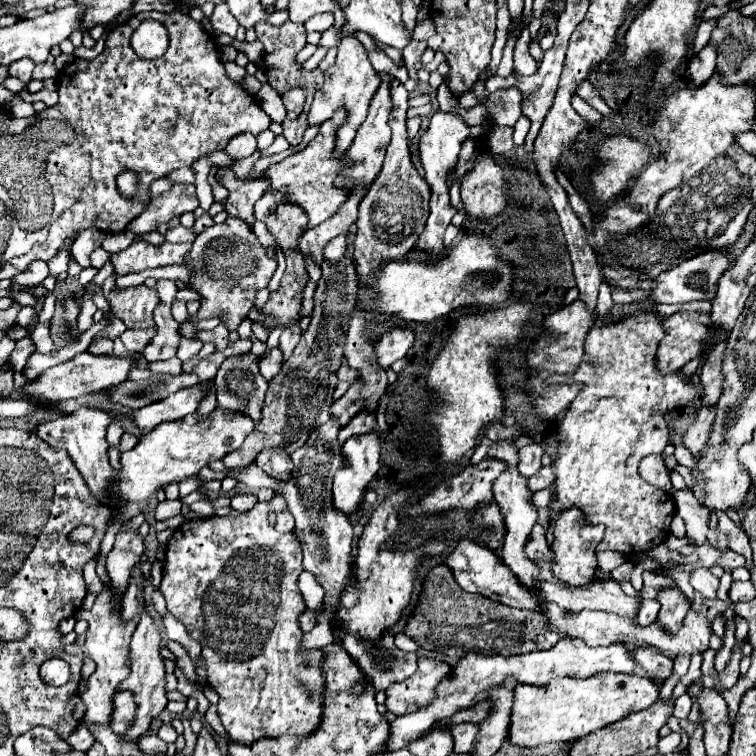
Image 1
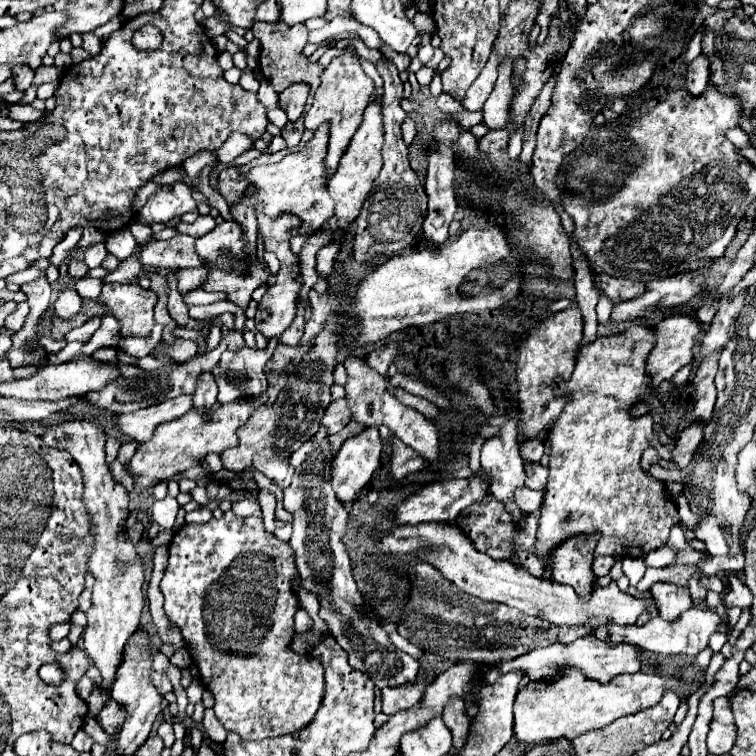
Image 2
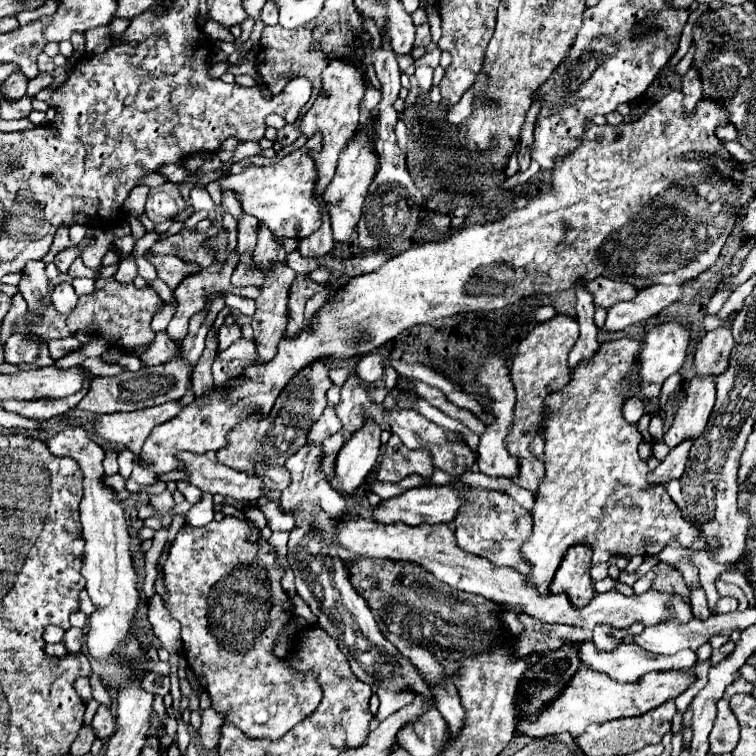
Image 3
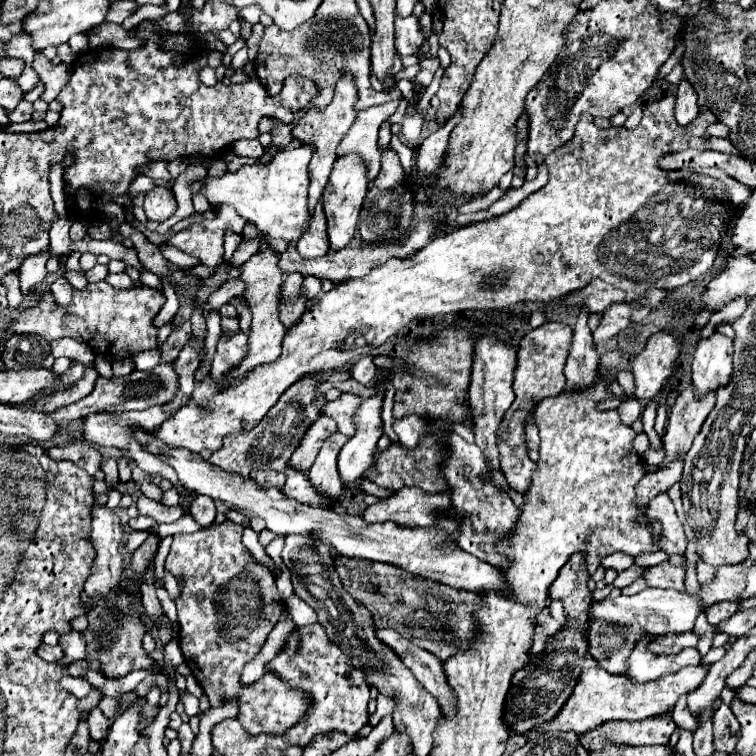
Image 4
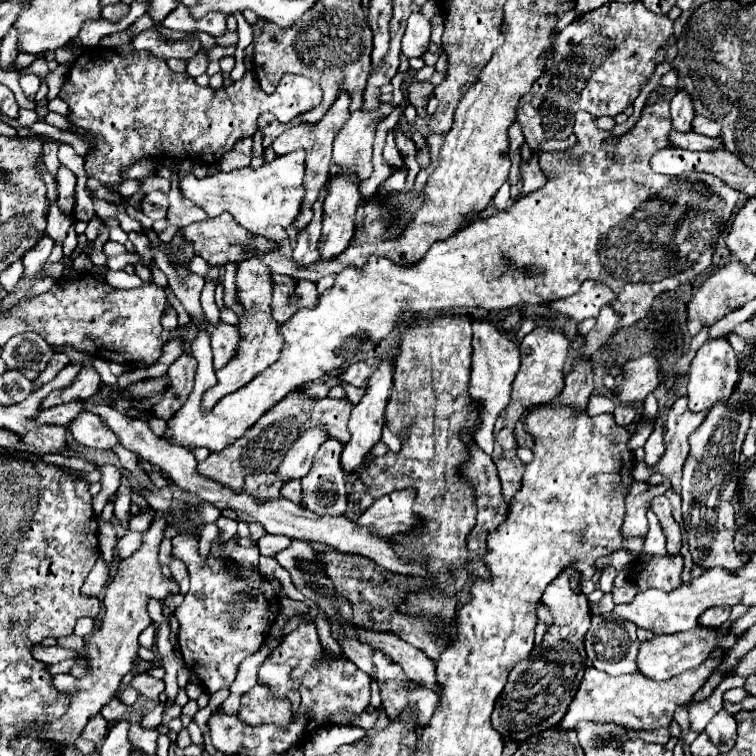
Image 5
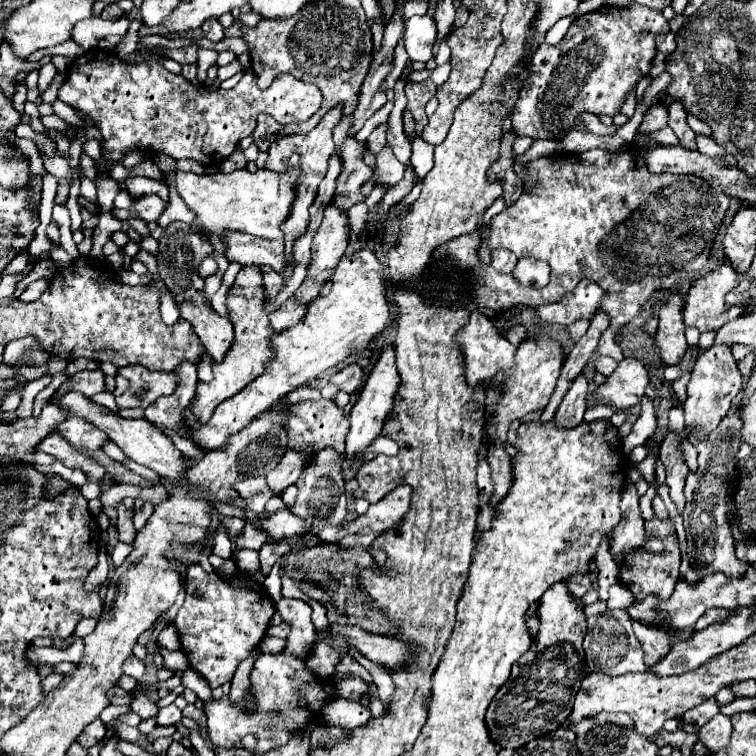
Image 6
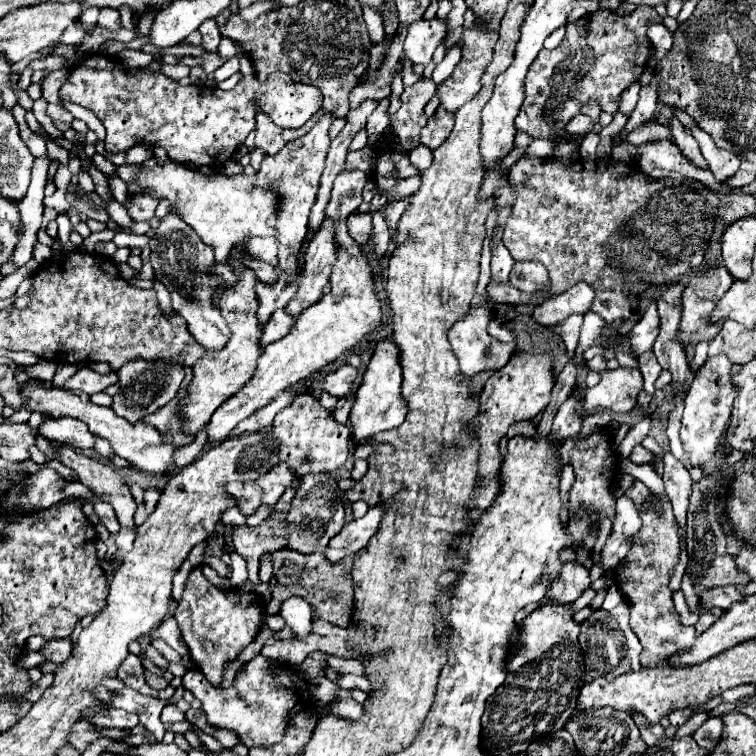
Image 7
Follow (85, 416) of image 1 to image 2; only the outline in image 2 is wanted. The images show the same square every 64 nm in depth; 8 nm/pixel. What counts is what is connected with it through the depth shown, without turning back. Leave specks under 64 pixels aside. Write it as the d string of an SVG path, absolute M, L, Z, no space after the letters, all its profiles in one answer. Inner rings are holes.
M70 420L58 426L48 426L42 440L52 448L70 452L76 464L80 466L84 476L84 504L92 514L94 524L94 550L88 560L88 570L96 576L96 584L92 590L92 608L86 612L88 624L84 632L84 650L102 674L102 684L94 686L92 694L86 698L88 716L96 718L100 714L100 708L104 708L104 704L110 700L110 688L116 680L116 670L122 662L124 646L140 624L140 614L145 606L142 593L142 584L145 581L144 568L134 546L128 542L120 542L116 538L120 524L124 524L130 510L126 488L116 482L106 464L104 428L94 420Z

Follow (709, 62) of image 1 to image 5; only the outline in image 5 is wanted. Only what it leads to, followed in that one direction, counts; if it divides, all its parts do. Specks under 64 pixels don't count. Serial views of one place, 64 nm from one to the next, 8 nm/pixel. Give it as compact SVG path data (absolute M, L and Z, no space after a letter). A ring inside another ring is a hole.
M680 88L676 92L676 96L672 98L670 114L672 114L672 124L678 132L688 132L692 128L692 120L696 116L696 110L692 104L692 96L688 96L688 92L684 92L684 88Z

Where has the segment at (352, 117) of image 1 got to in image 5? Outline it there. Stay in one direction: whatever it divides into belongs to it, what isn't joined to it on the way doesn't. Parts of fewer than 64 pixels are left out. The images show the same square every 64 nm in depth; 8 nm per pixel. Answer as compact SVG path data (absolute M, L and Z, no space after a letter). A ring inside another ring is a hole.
M340 92L340 96L336 98L336 102L330 106L330 110L324 114L324 118L316 124L298 124L298 126L292 126L290 130L286 130L282 136L278 136L272 144L272 150L280 156L280 154L288 154L292 150L298 150L298 148L304 148L306 150L306 176L304 176L304 188L306 188L306 196L304 196L304 202L302 202L302 210L300 210L300 216L296 218L296 224L292 224L292 228L288 228L288 236L290 236L290 242L294 244L296 242L296 234L308 226L308 222L312 220L312 204L318 200L320 196L320 190L324 188L324 184L328 182L328 174L330 174L330 160L332 160L332 144L334 144L334 138L338 134L338 130L344 126L344 122L350 118L350 106L352 102L352 96L348 92Z

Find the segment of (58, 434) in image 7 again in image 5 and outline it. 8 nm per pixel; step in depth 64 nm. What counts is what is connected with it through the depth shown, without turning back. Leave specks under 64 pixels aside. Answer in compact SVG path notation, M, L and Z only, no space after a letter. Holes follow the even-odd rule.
M82 412L74 422L68 424L74 440L88 446L88 448L114 448L120 444L104 424L100 424L98 416L92 416L92 412Z

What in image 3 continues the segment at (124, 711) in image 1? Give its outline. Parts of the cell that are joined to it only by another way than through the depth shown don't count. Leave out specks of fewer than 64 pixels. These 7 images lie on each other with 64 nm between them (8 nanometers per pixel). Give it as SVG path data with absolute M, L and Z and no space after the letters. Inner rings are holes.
M104 704L98 706L96 716L92 720L92 726L94 726L94 730L98 732L98 736L102 740L108 740L112 736L112 732L116 732L116 718L112 716L112 710Z

